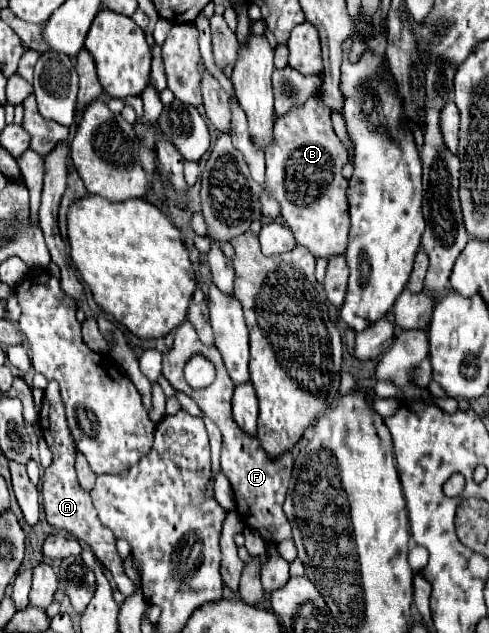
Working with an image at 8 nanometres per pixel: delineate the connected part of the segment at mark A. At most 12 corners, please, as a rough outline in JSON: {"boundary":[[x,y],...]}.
{"boundary":[[48,382],[39,427],[53,453],[43,477],[47,521],[85,541],[125,597],[113,533],[75,475],[77,449],[60,389]]}

